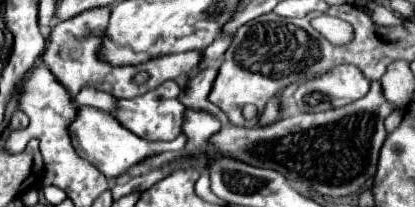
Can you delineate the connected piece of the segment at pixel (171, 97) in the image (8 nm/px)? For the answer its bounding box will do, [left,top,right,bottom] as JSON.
[113,80,185,140]

